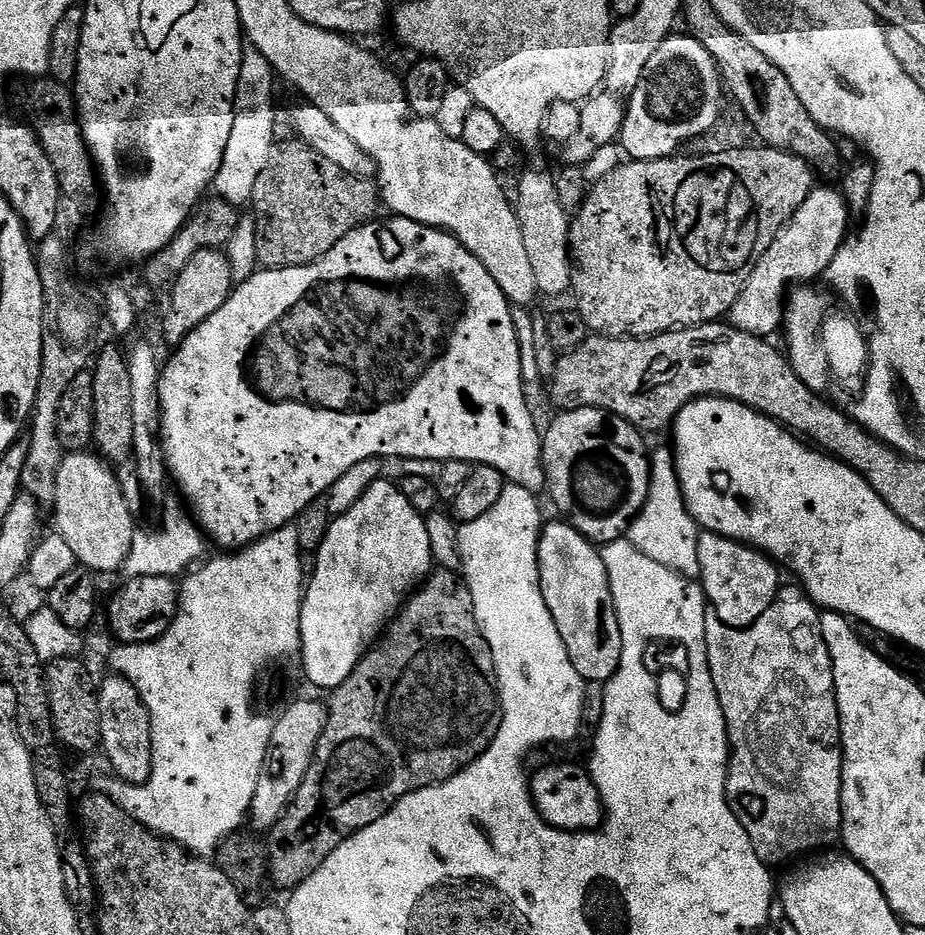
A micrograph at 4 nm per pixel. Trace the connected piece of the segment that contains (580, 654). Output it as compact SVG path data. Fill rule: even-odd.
M556 518L553 524L545 523L540 529L538 574L546 610L550 610L554 626L558 626L558 634L566 646L566 654L570 654L570 662L574 662L574 670L578 670L585 682L611 680L622 658L622 630L618 626L601 549L573 524Z

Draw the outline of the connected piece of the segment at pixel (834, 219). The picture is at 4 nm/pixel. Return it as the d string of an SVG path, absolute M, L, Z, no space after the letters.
M813 187L806 202L794 210L792 217L784 223L784 229L774 242L770 242L770 250L758 258L750 278L746 278L746 286L742 286L742 294L738 294L732 304L732 327L746 334L772 338L775 332L777 335L781 331L790 289L805 282L816 282L819 276L821 279L827 273L830 262L834 262L834 254L838 254L850 235L848 203L843 192L832 188Z

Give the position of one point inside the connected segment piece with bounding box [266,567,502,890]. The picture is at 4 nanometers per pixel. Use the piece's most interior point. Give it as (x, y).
(423, 703)

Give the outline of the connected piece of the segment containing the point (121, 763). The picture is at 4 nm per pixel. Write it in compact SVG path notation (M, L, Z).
M108 674L98 684L100 694L100 748L113 768L115 779L126 780L129 784L145 784L152 773L152 723L150 714L138 694L138 690L125 676Z

